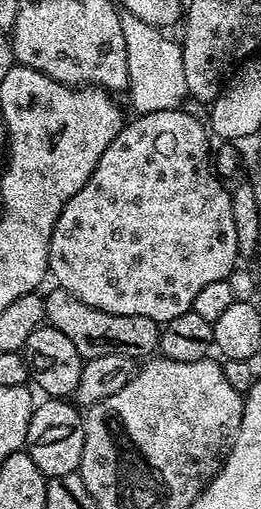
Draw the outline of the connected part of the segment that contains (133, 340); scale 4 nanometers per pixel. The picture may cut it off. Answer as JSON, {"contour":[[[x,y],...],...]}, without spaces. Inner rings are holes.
{"contour":[[[62,289],[54,290],[43,295],[46,322],[65,333],[65,337],[73,341],[77,353],[85,361],[93,357],[109,357],[109,353],[117,353],[132,361],[143,361],[158,352],[161,324],[157,321],[144,315],[105,313],[93,305],[85,305],[85,301],[73,297],[73,293]]]}

